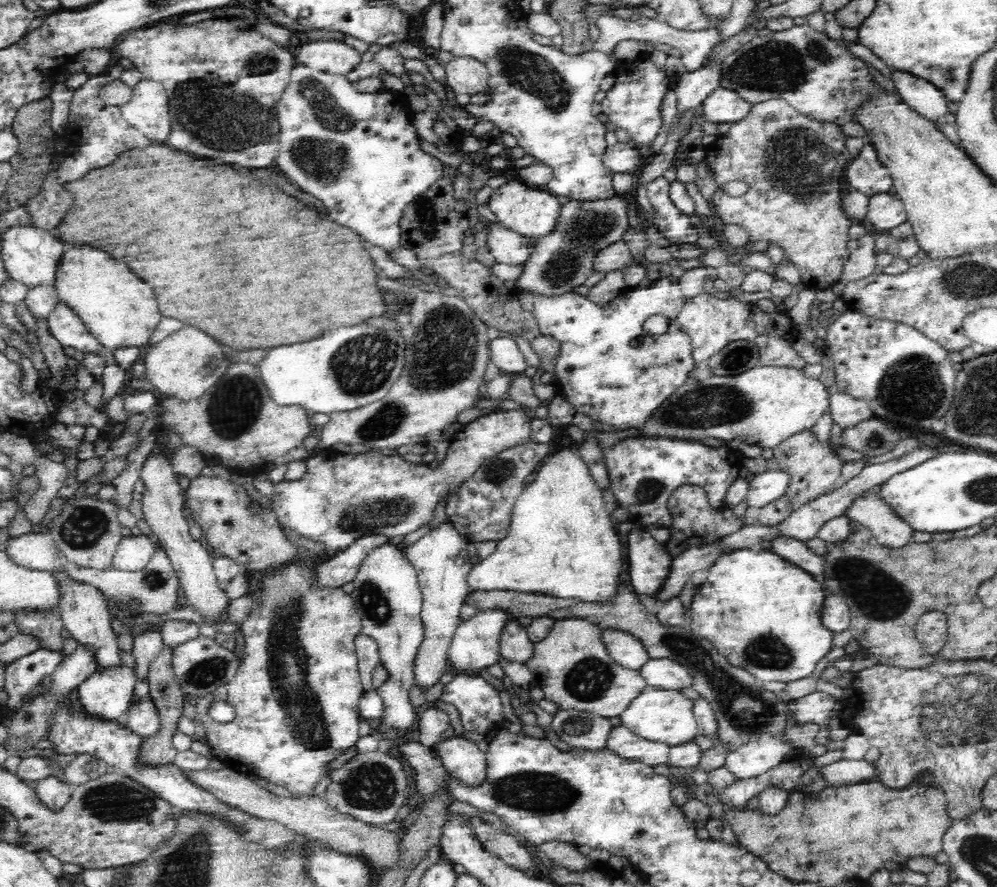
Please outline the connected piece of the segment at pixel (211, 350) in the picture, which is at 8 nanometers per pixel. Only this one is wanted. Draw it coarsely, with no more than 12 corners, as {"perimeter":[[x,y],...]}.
{"perimeter":[[206,332],[143,349],[161,398],[200,398],[234,363]]}

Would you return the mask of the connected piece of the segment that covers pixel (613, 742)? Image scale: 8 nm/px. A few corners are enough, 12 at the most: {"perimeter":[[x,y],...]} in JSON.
{"perimeter":[[613,727],[606,747],[622,758],[654,767],[671,746]]}

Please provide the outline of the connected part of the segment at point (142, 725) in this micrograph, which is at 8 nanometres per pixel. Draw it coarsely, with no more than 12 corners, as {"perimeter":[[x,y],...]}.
{"perimeter":[[149,695],[133,698],[123,719],[144,739],[160,726]]}

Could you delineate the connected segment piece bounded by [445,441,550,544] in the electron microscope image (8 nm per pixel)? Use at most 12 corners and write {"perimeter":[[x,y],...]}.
{"perimeter":[[526,442],[484,459],[447,499],[470,544],[508,535],[524,480],[549,443]]}

